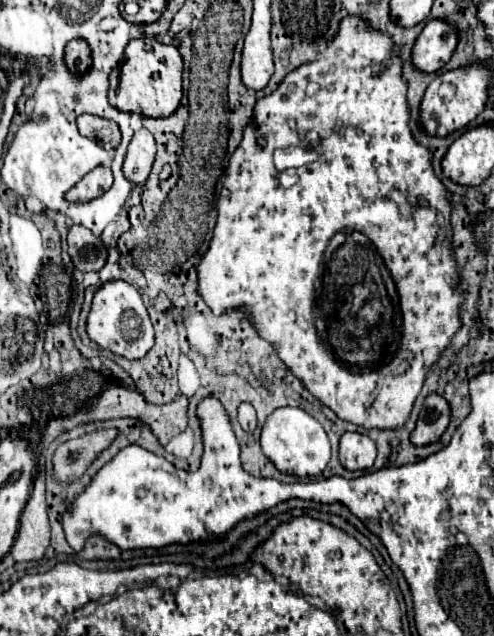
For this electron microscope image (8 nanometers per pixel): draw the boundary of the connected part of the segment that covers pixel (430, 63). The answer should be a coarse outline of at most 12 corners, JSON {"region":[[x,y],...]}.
{"region":[[430,19],[416,39],[414,67],[438,71],[448,63],[460,31]]}

